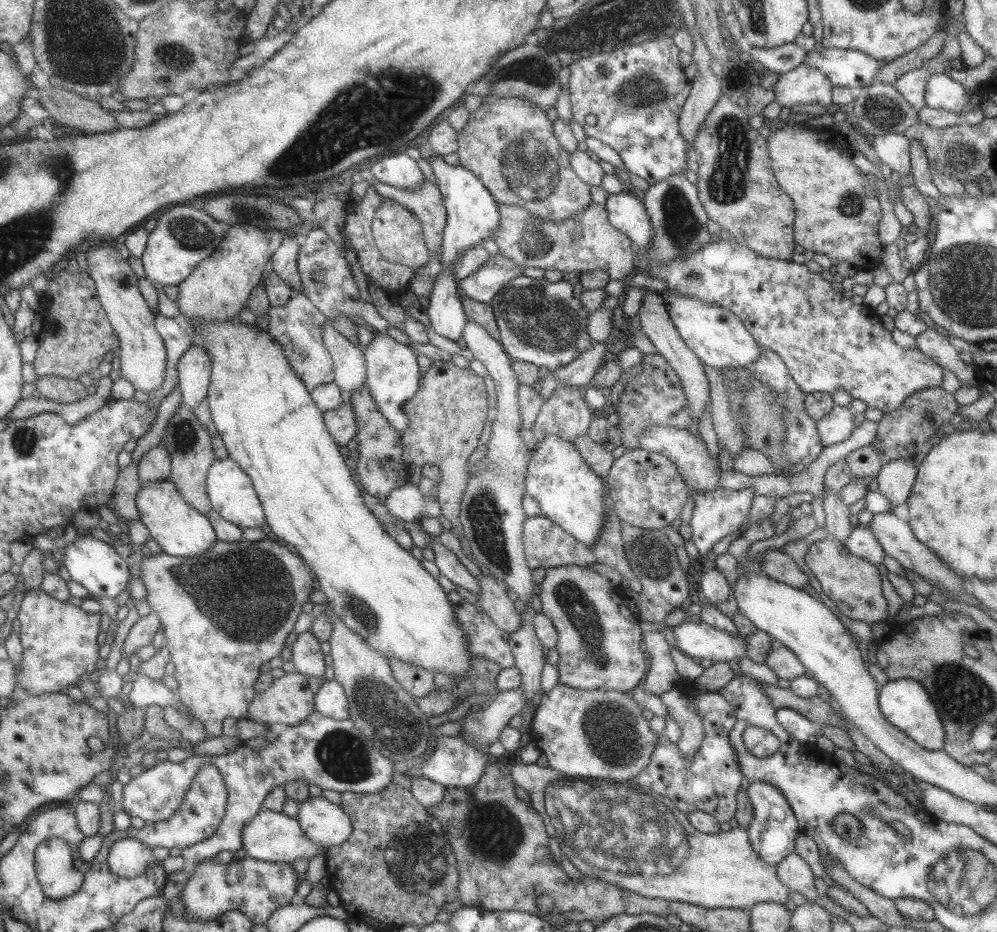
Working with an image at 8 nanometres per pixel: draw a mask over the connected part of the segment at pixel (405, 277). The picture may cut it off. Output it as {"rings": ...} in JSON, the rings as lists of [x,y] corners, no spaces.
{"rings":[[[370,185],[370,187],[367,187],[360,201],[355,202],[347,200],[345,202],[346,217],[344,220],[344,233],[356,254],[358,263],[360,264],[360,272],[365,273],[367,278],[371,279],[373,283],[377,283],[381,288],[384,288],[390,295],[396,295],[406,289],[411,276],[421,275],[417,270],[413,270],[407,266],[389,263],[380,255],[372,238],[372,233],[370,232],[370,224],[374,215],[374,210],[380,207],[379,203],[381,199],[384,199],[384,197],[379,195],[374,187]]]}

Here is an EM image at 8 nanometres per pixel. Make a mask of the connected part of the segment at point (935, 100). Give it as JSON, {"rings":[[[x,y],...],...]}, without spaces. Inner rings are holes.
{"rings":[[[931,73],[928,76],[923,98],[929,108],[955,113],[961,109],[965,112],[968,100],[961,84],[946,73]]]}

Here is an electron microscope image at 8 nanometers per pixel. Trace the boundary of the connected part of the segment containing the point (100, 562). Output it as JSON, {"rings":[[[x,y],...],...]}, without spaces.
{"rings":[[[76,535],[73,543],[64,547],[62,566],[67,569],[70,580],[74,580],[87,590],[88,594],[95,597],[115,598],[127,586],[129,573],[127,560],[117,554],[109,544],[87,536]]]}

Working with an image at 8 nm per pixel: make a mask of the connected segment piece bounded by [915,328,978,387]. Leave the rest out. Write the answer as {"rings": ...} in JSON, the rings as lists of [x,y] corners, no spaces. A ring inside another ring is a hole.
{"rings":[[[926,328],[918,336],[915,336],[916,348],[930,360],[933,360],[942,369],[949,370],[957,377],[962,384],[978,386],[976,379],[978,369],[969,364],[964,364],[959,359],[958,353],[954,350],[947,337],[937,334],[936,330]]]}

